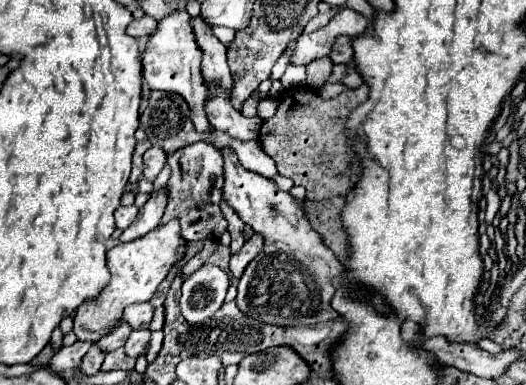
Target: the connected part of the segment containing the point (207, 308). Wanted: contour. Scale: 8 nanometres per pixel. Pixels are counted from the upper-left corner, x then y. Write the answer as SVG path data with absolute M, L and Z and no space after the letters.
M202 265L182 283L180 311L190 325L202 325L208 321L224 303L228 275L216 265Z

